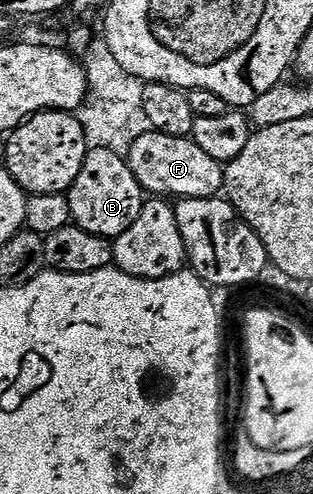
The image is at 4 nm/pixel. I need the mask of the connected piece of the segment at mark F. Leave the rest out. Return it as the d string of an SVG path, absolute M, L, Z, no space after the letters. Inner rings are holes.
M149 129L132 142L126 153L128 167L134 172L138 184L152 196L164 200L181 198L215 198L224 189L224 166L209 153L202 152L191 137L164 135Z

